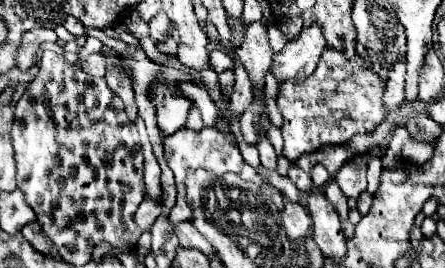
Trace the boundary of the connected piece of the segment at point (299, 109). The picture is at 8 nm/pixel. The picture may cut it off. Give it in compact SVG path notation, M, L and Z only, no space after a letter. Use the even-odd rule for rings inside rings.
M327 46L315 72L305 82L287 80L279 88L277 108L283 116L283 154L295 160L303 152L315 152L327 144L345 144L357 134L373 132L385 118L385 88L387 82L367 66L363 56L355 54L349 60L343 52Z

